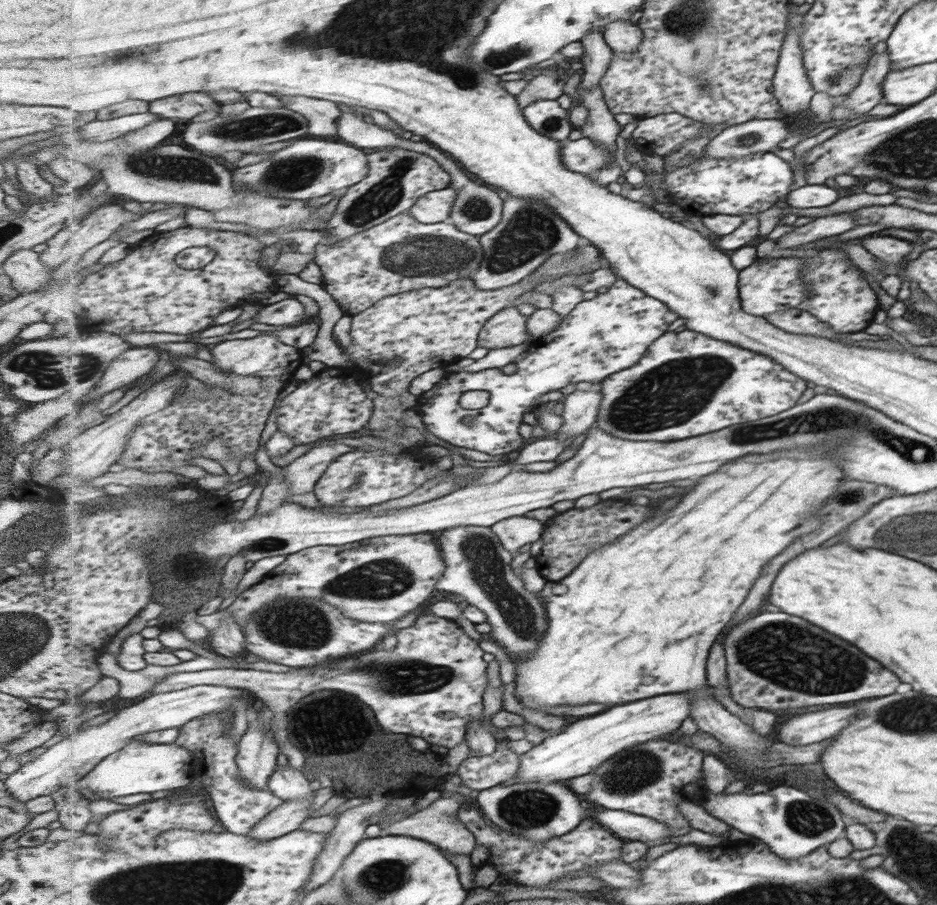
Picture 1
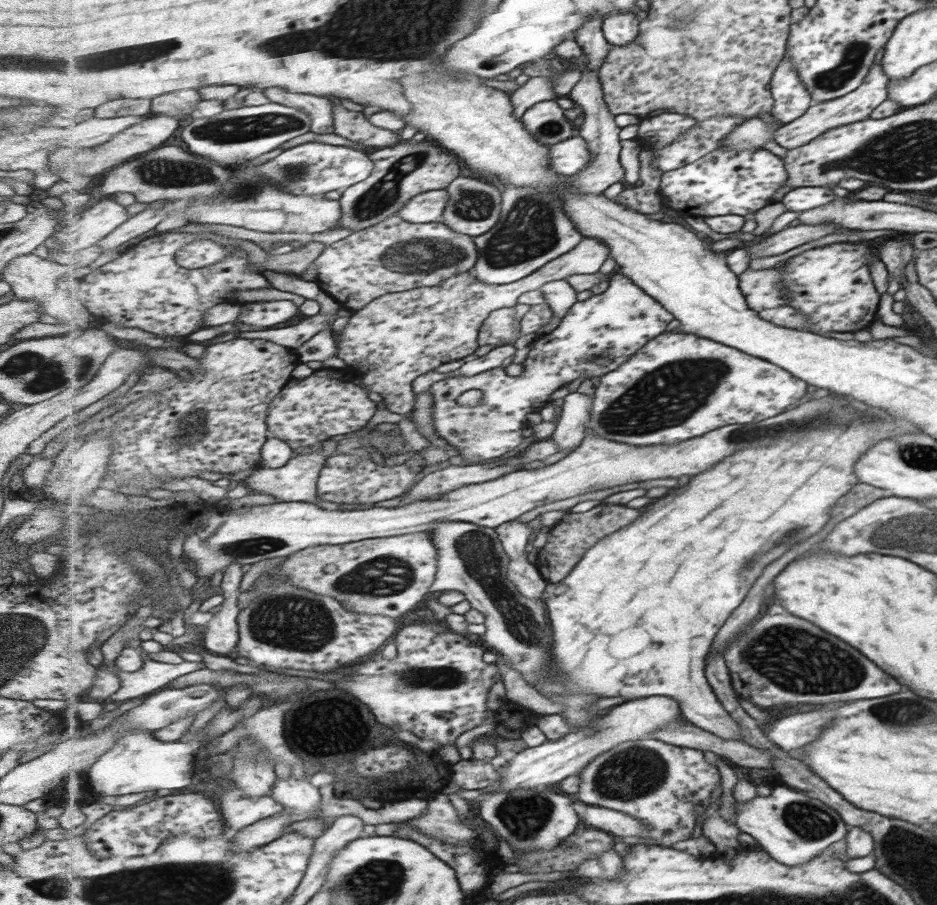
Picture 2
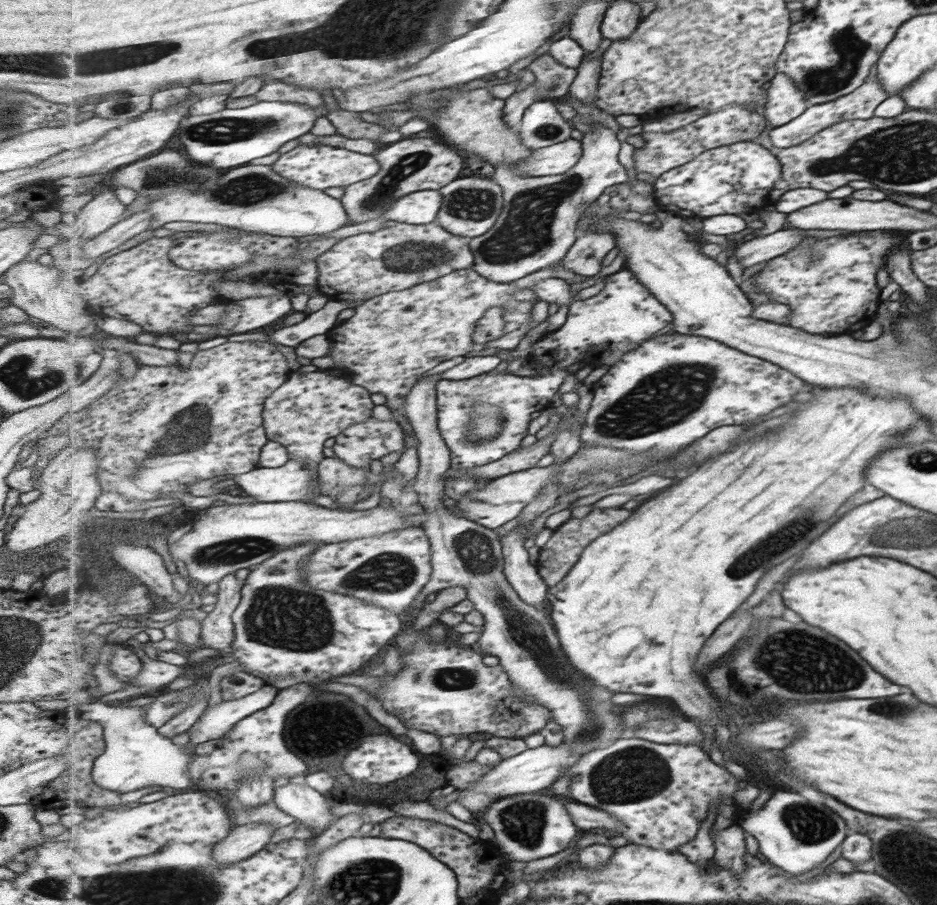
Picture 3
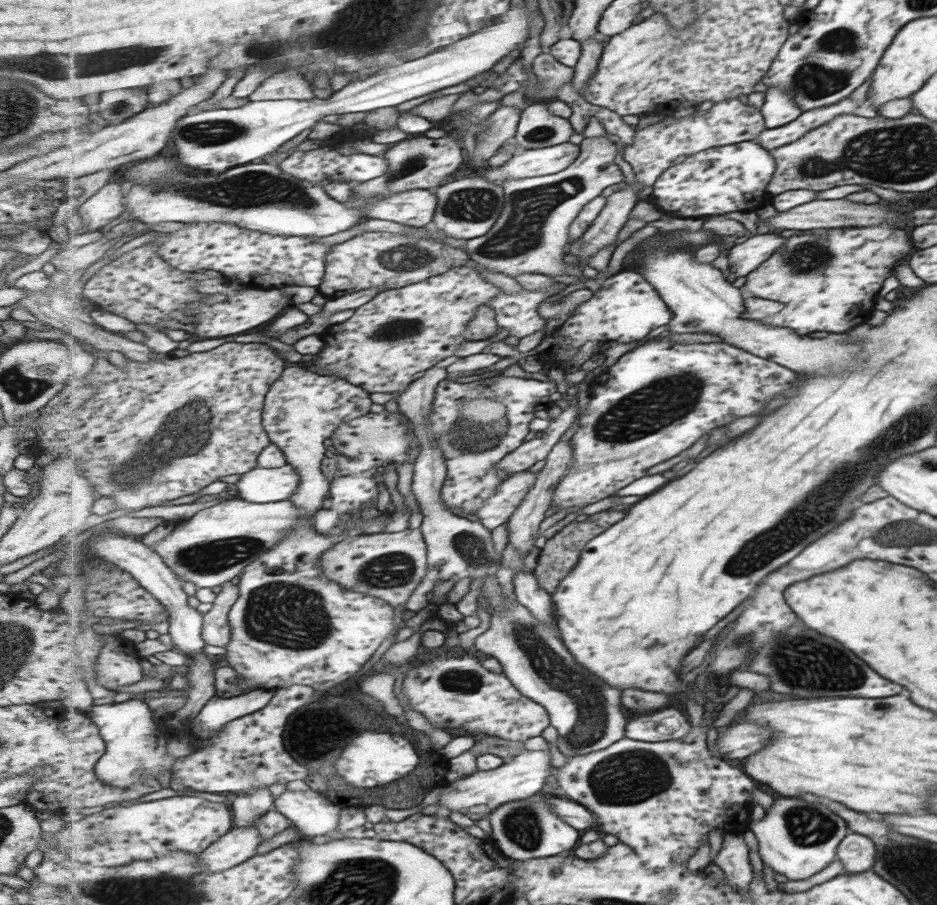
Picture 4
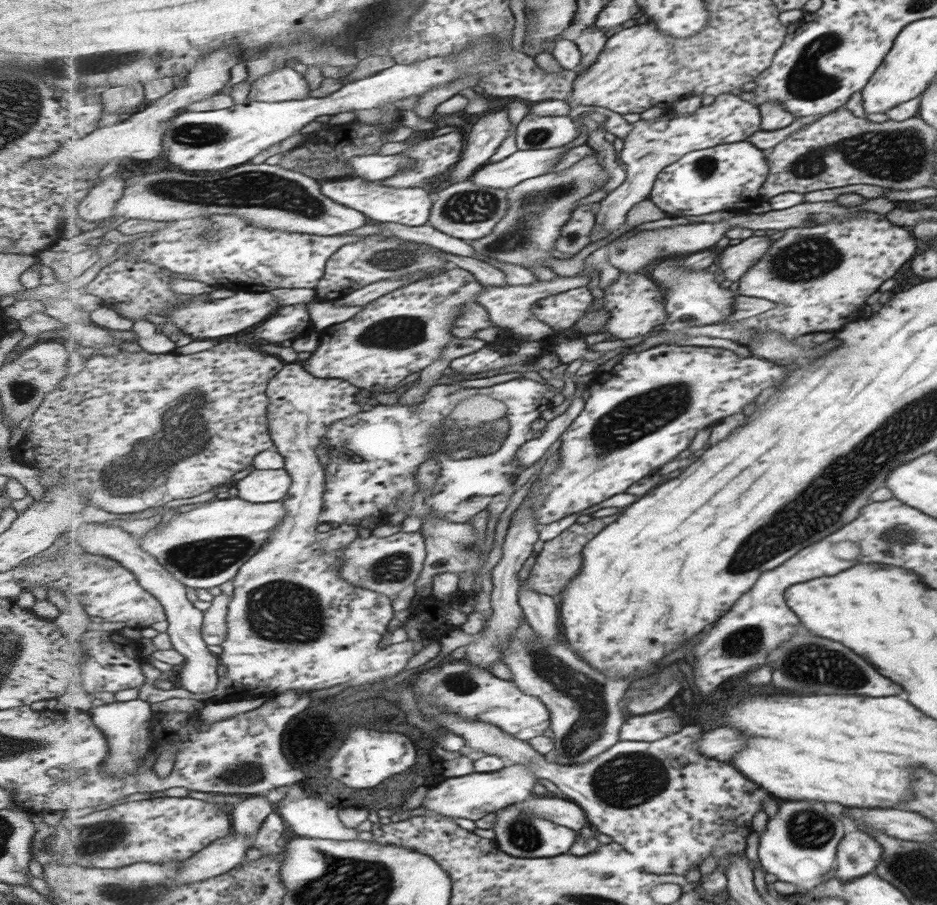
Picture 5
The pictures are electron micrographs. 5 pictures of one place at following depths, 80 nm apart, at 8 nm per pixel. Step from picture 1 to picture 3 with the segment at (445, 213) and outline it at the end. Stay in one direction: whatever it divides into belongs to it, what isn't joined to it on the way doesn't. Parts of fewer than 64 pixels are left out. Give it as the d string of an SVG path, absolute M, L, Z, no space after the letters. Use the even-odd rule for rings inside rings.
M421 190L397 200L391 209L383 212L383 221L413 225L436 224L443 207L443 194L439 190Z

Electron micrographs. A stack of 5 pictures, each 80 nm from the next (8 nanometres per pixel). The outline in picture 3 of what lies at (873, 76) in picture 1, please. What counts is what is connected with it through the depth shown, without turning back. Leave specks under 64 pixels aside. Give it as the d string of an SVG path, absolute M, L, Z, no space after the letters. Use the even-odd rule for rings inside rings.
M867 78L860 87L845 96L835 98L835 100L826 103L806 107L799 116L793 118L787 124L773 127L767 136L773 145L773 150L789 148L807 140L811 135L817 134L820 130L840 120L867 119L871 117L873 109L886 97L886 92L879 84L878 78Z

